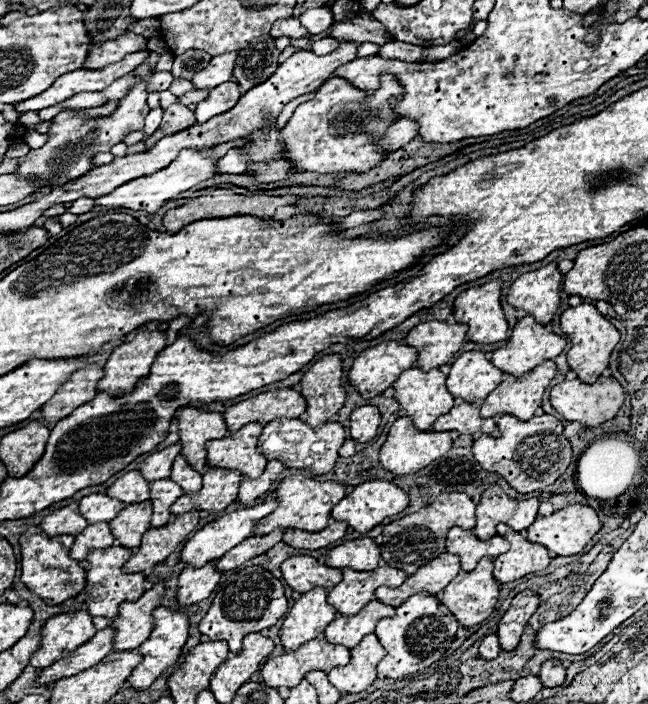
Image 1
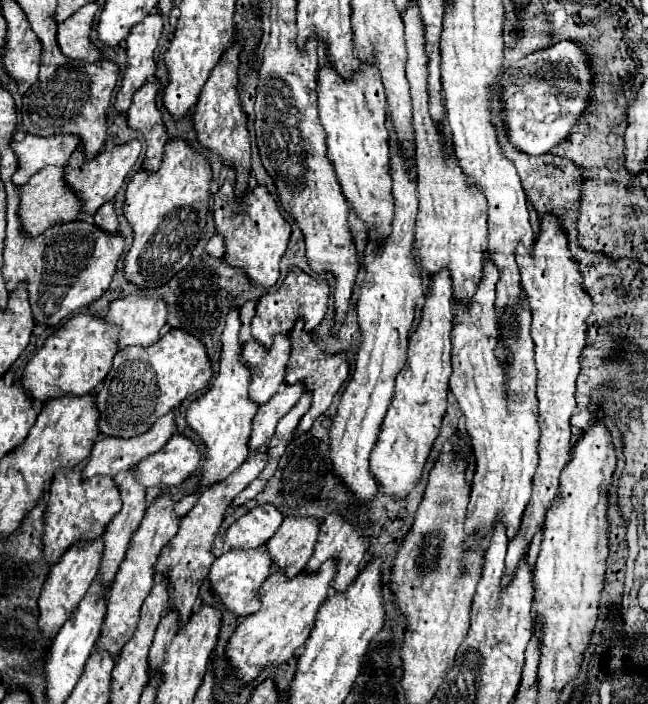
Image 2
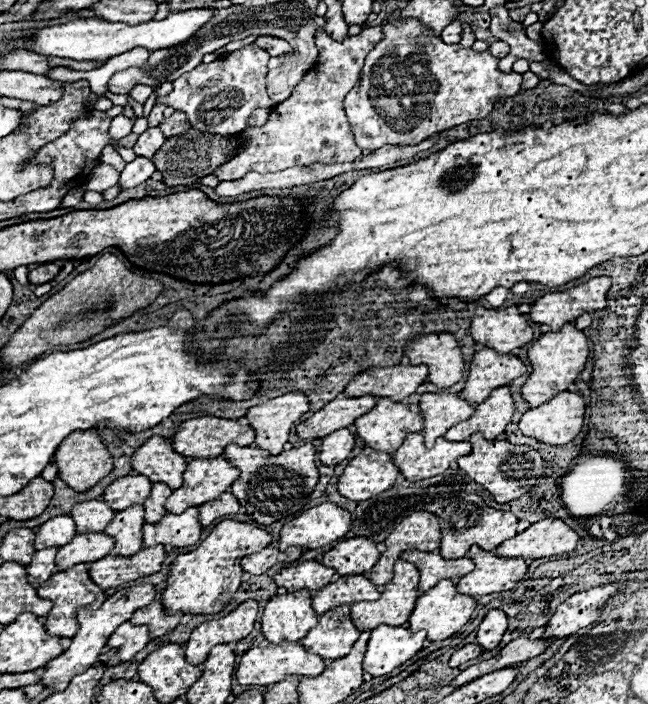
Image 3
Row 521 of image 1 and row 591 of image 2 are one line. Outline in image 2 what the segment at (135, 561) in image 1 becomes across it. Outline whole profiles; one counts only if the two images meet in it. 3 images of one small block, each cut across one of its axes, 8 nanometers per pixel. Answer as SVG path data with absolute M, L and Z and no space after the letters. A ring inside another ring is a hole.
M264 450L250 452L246 462L238 470L234 470L230 474L230 478L220 480L220 482L212 484L210 488L206 488L202 492L202 496L198 498L196 506L182 518L178 534L162 550L162 554L160 554L158 562L156 562L156 572L170 576L170 582L174 586L170 606L174 606L180 612L180 622L186 622L186 618L190 618L192 608L194 608L196 598L198 598L198 592L200 592L200 586L208 578L210 566L216 560L214 554L212 554L212 546L214 546L214 540L216 540L216 536L220 532L220 526L224 522L224 514L226 514L228 506L232 504L234 496L240 494L262 472L264 466L266 466L266 452Z

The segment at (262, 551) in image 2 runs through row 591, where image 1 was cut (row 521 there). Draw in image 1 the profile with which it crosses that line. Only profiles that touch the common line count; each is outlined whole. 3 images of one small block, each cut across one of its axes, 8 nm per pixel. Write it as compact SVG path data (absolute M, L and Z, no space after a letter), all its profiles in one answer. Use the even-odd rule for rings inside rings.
M268 500L268 502L262 502L262 504L256 504L256 506L250 506L250 508L240 508L240 510L234 510L230 514L224 514L222 518L206 524L204 528L200 528L190 540L188 544L182 548L182 562L184 564L194 564L194 566L202 566L210 560L218 560L220 556L224 556L230 548L234 548L236 544L244 542L246 538L252 536L252 530L254 526L264 518L268 516L270 512L274 512L274 508L278 508L278 500Z

